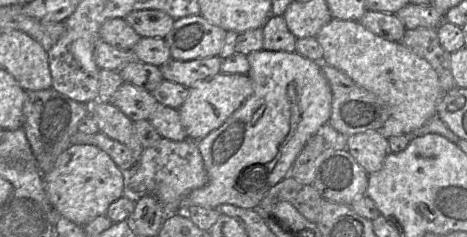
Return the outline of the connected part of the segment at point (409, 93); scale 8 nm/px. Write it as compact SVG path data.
M333 18L316 36L323 50L322 64L335 67L349 76L355 83L373 92L390 107L390 115L380 129L386 138L411 136L432 117L438 115L438 105L445 94L434 68L401 42L386 40L365 28L360 21Z

